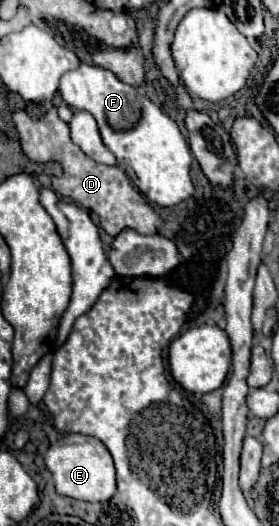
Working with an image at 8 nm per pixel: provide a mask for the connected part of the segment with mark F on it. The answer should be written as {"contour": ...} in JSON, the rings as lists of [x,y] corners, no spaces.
{"contour":[[[81,62],[79,68],[63,74],[59,92],[71,108],[87,110],[93,114],[93,118],[99,124],[103,144],[113,152],[117,165],[125,170],[133,185],[141,190],[151,202],[155,202],[159,206],[175,206],[193,194],[193,182],[189,176],[191,162],[193,162],[191,150],[189,150],[179,126],[157,104],[153,104],[141,90],[121,82],[111,70],[105,70],[99,66],[89,66],[85,62]]]}

